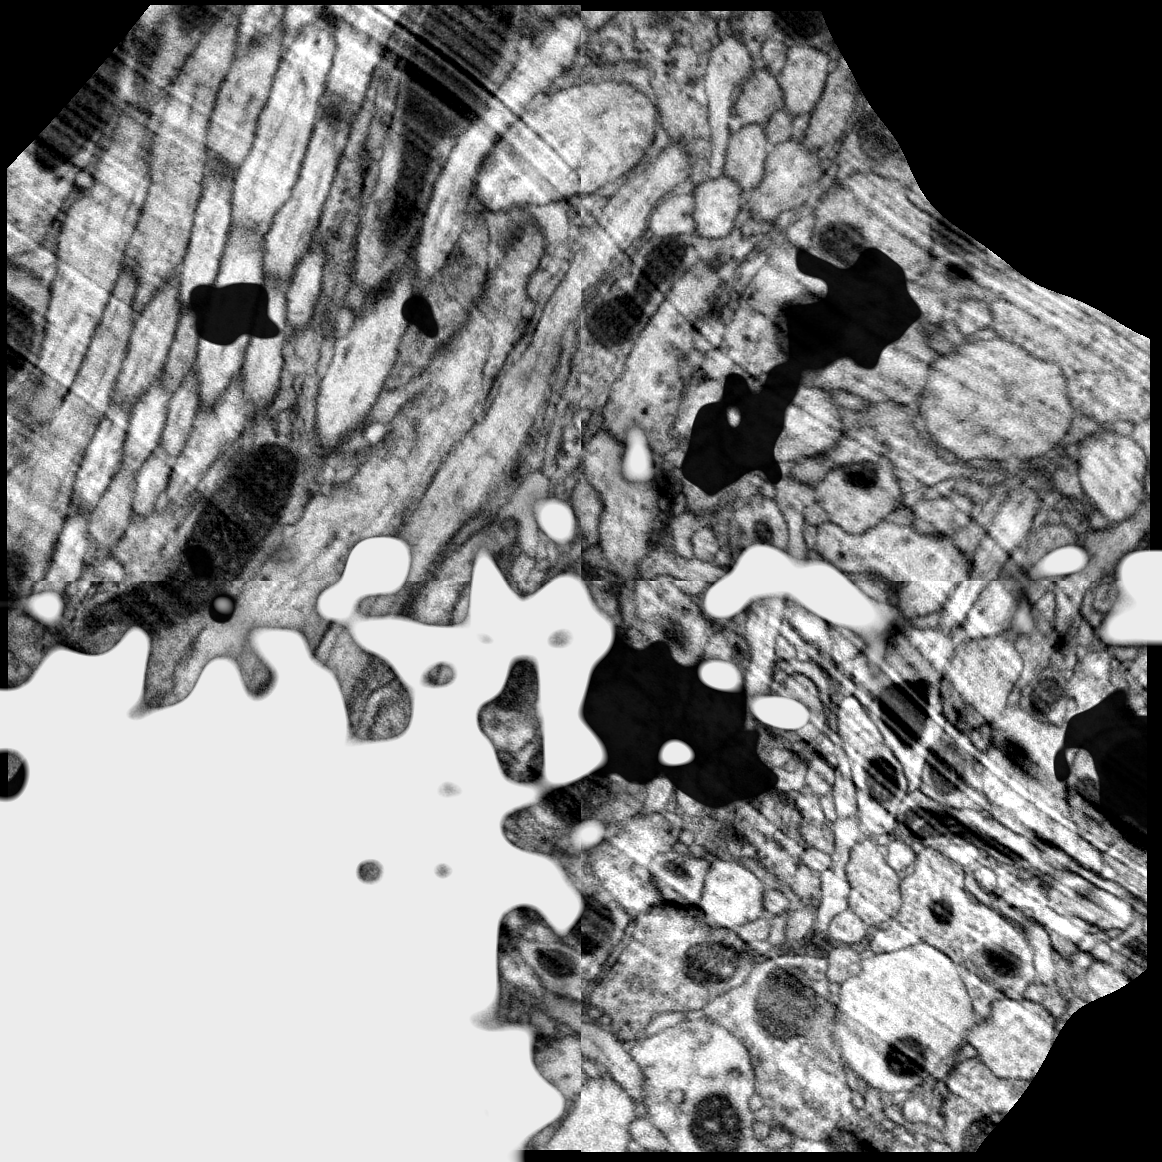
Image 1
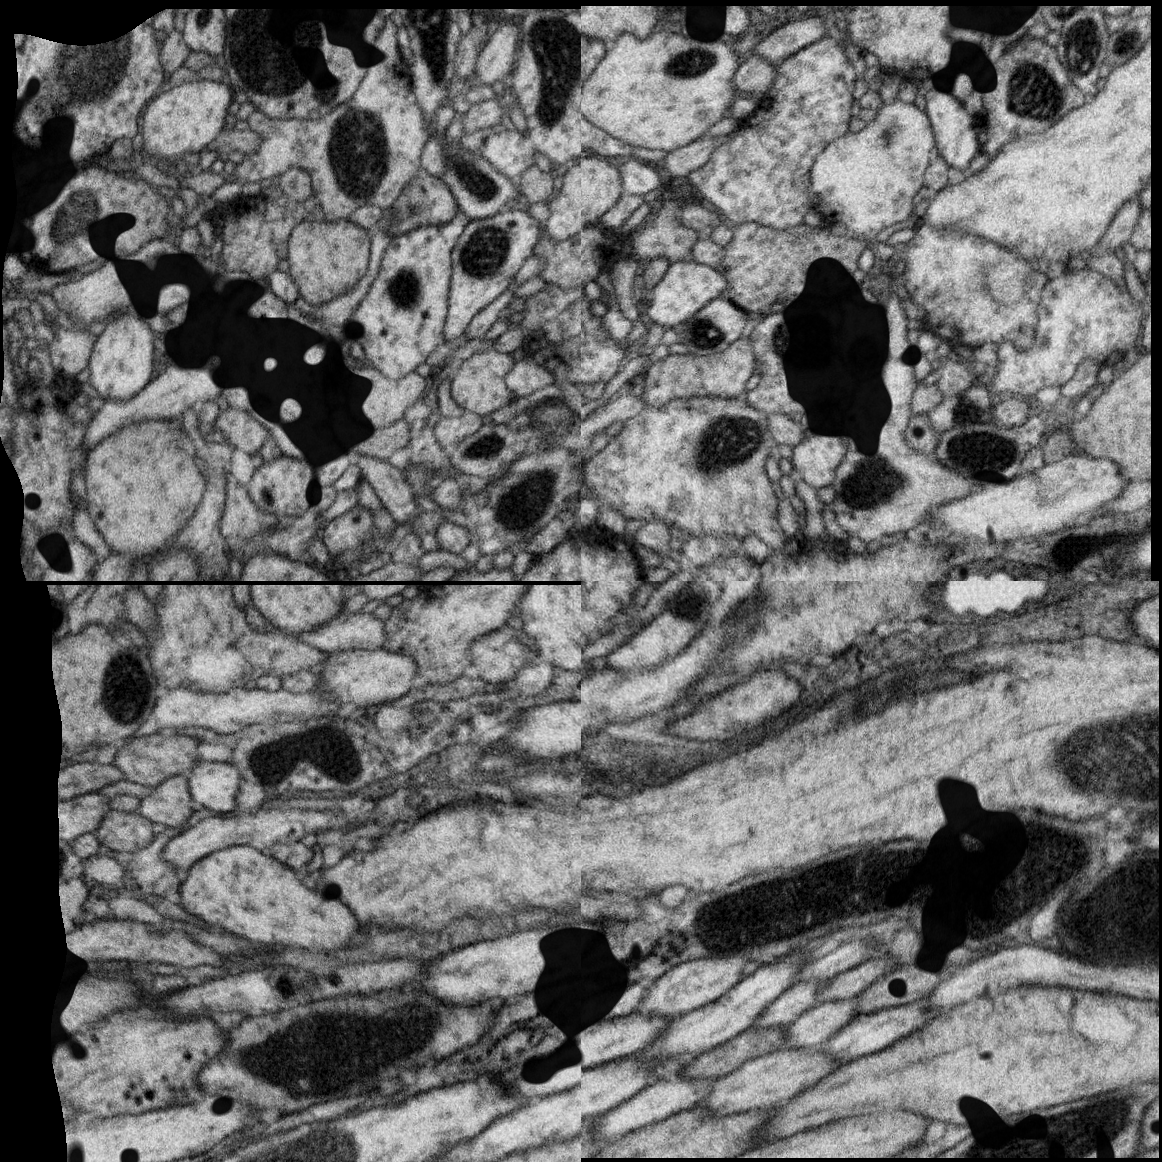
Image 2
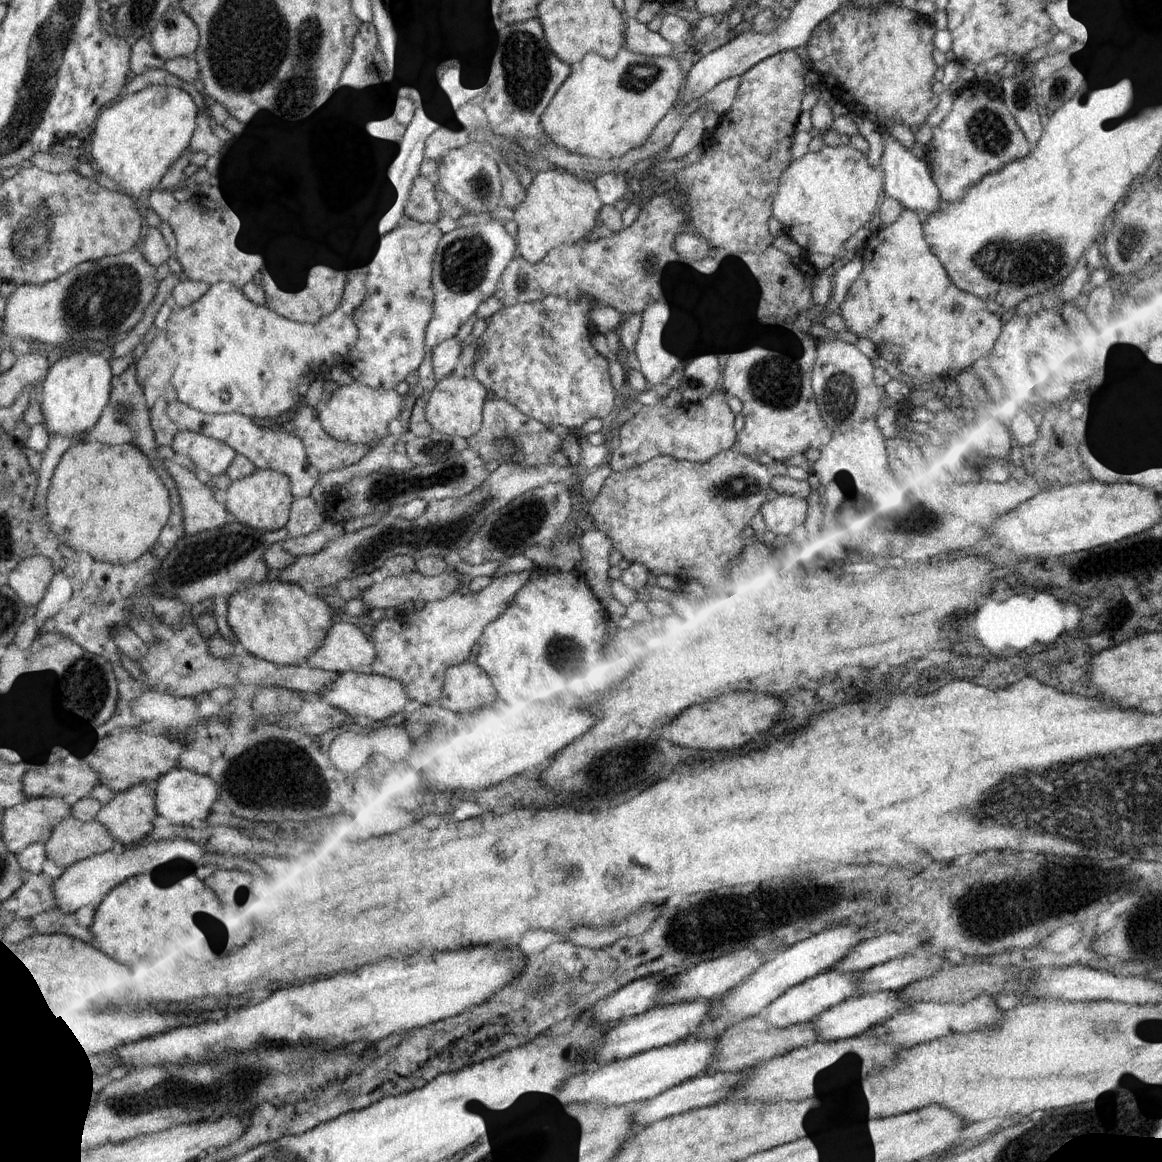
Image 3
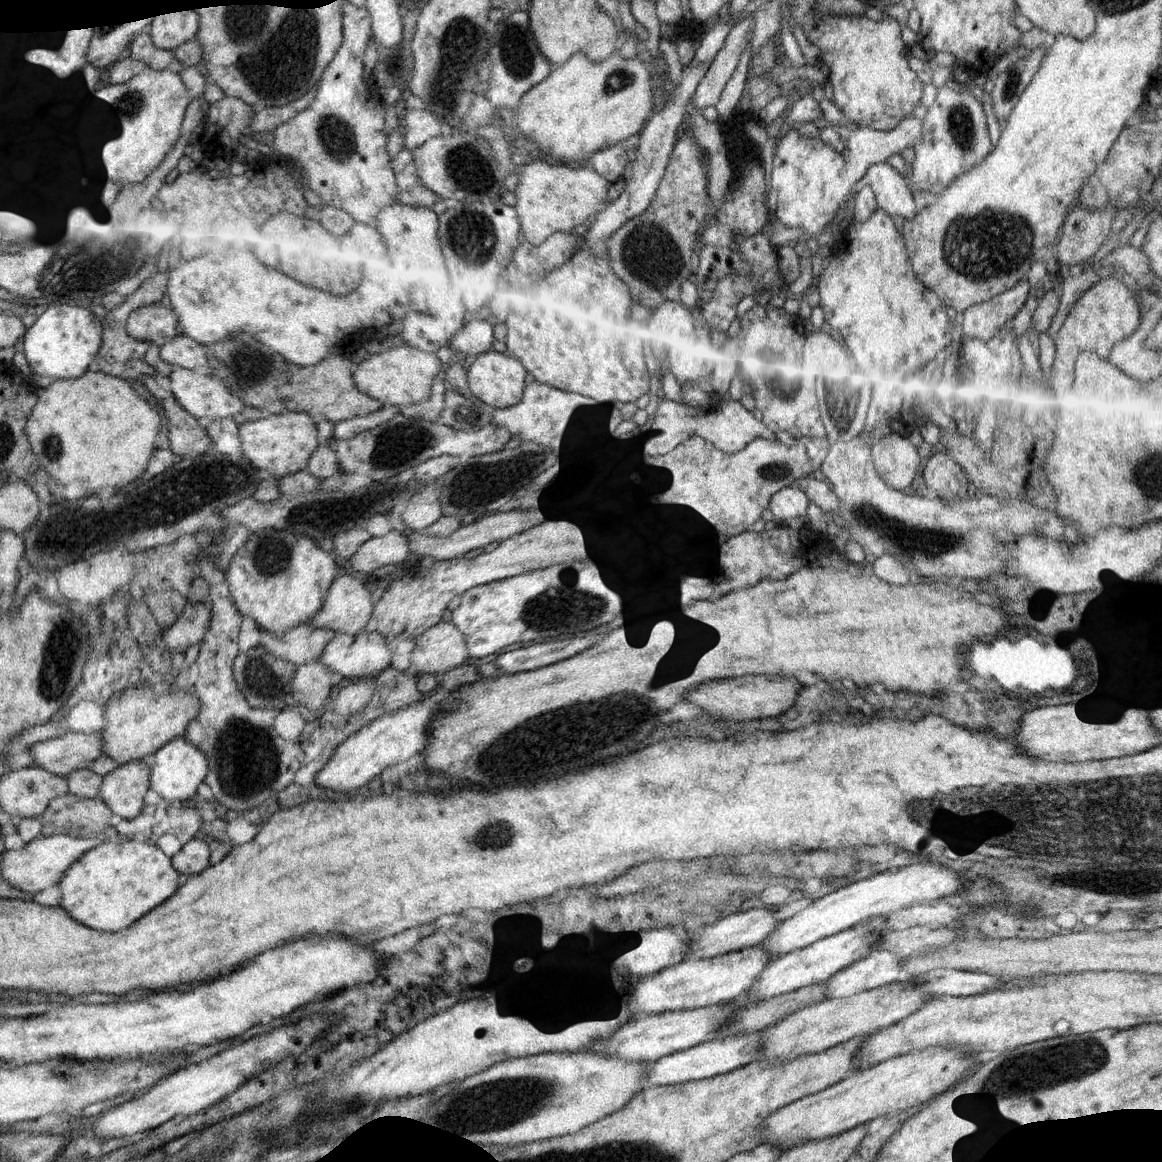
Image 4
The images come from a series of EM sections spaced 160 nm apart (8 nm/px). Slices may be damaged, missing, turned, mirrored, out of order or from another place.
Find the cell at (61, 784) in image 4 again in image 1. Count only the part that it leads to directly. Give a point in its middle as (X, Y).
(800, 81)

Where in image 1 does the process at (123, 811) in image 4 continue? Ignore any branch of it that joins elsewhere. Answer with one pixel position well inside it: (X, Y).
(744, 156)

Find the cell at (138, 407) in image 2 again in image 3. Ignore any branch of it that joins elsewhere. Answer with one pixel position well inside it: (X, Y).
(58, 445)

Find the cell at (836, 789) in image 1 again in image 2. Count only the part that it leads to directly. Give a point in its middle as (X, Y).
(487, 318)

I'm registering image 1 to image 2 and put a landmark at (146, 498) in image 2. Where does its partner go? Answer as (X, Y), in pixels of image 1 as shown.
(972, 384)

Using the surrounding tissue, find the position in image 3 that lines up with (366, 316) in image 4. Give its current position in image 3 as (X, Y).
(339, 354)

